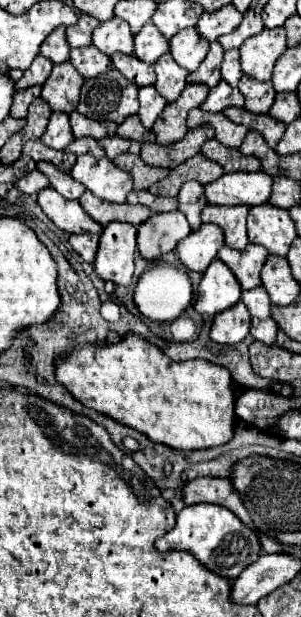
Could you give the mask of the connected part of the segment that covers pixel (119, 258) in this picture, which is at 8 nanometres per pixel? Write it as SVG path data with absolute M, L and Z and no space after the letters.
M110 223L100 237L94 271L102 281L128 287L134 273L136 227L126 223Z

